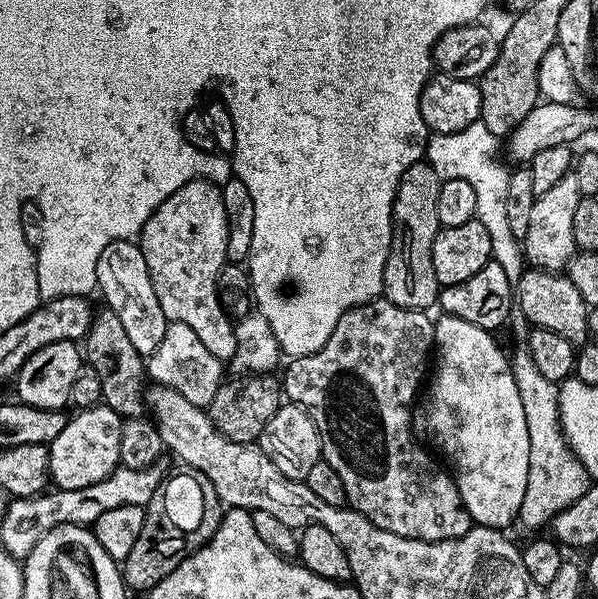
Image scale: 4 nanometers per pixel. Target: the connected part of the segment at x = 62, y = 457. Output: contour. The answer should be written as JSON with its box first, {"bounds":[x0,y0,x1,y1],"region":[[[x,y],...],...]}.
{"bounds":[47,404,123,490],"region":[[[96,404],[72,413],[67,419],[65,428],[49,444],[47,468],[49,478],[60,490],[89,488],[114,472],[120,465],[121,428],[123,418],[113,408]]]}

